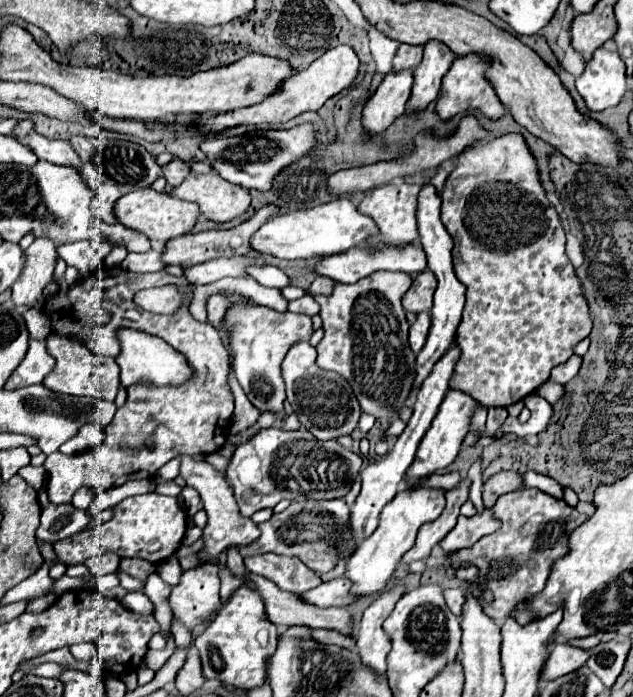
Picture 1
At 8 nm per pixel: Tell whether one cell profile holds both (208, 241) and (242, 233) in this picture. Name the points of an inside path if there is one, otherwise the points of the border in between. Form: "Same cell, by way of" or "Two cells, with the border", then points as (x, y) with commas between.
Same cell, by way of (229, 234)

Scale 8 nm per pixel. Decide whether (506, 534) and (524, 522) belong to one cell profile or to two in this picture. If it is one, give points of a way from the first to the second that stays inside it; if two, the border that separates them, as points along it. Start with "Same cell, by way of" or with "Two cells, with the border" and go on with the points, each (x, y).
Same cell, by way of (513, 527)

